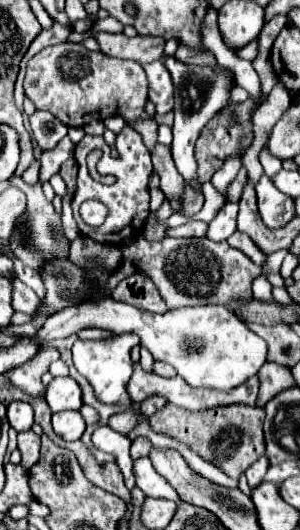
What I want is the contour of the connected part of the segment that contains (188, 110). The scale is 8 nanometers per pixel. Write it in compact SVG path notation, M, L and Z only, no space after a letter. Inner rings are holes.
M165 57L165 65L173 77L175 83L175 123L173 123L173 143L171 143L171 153L173 153L173 161L179 169L179 173L183 175L185 183L197 191L197 161L195 161L195 141L201 133L201 129L205 127L205 123L227 105L229 99L229 85L231 81L219 73L213 71L209 67L195 67L195 65L185 65L181 61L177 61L175 57Z

